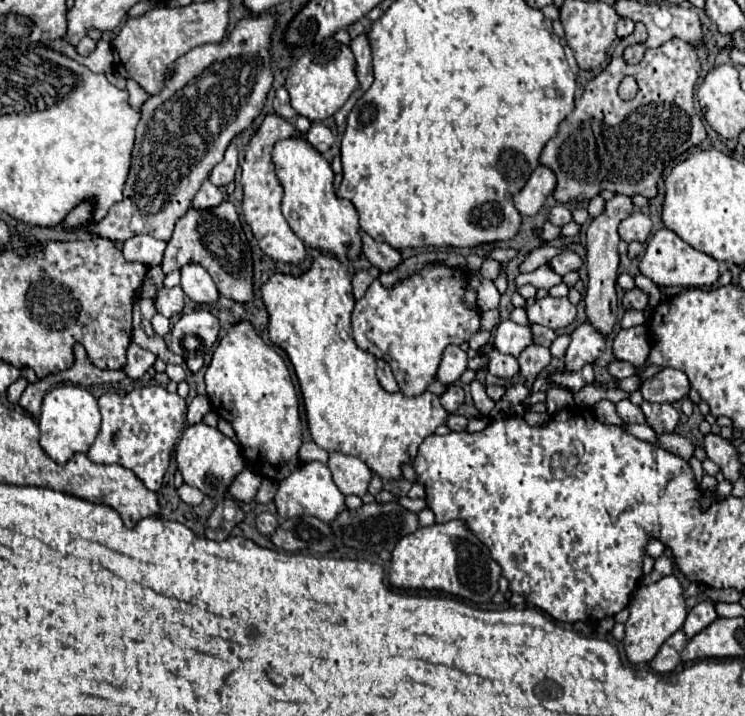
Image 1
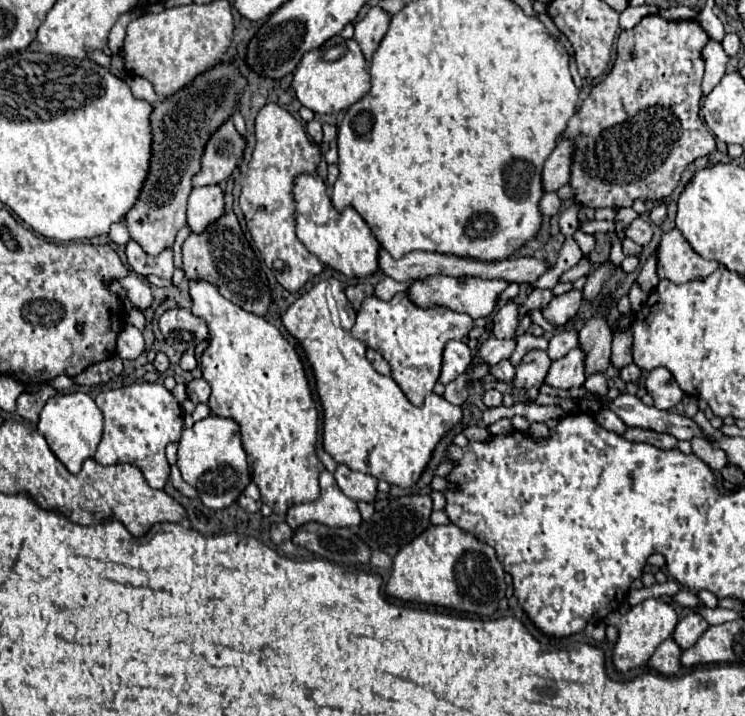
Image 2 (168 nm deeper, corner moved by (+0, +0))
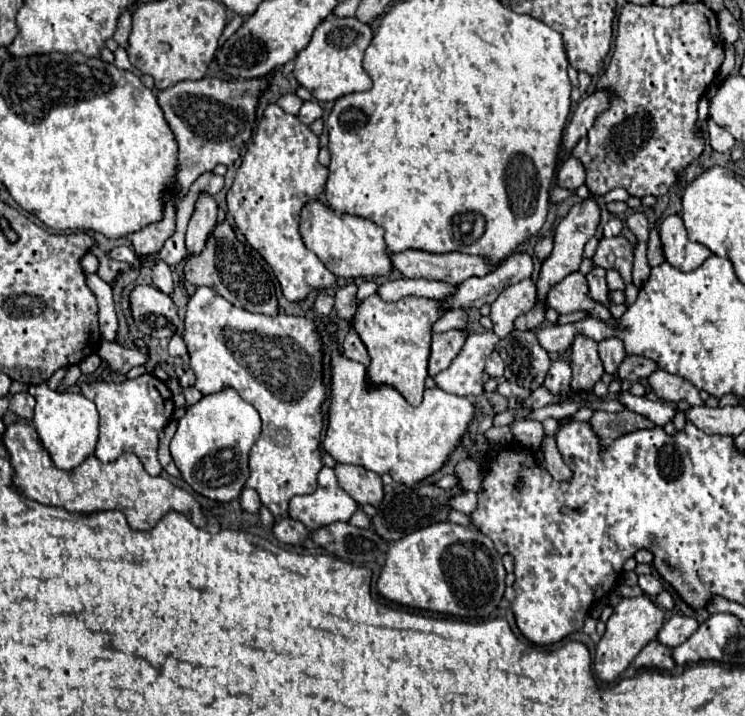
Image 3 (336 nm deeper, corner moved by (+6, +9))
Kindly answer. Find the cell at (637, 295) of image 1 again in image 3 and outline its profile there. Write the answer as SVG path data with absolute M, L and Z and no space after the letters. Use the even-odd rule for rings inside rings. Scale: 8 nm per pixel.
M651 227L651 235L649 235L649 247L647 247L647 259L649 259L649 265L651 267L657 267L665 261L665 255L663 255L663 249L661 249L661 239L659 239L659 233L655 227Z

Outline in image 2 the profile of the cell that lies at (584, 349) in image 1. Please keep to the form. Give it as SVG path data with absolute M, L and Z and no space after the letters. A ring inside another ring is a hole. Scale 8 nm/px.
M581 346L569 350L563 358L555 360L545 378L545 384L561 390L581 388L583 382L585 382L585 354Z

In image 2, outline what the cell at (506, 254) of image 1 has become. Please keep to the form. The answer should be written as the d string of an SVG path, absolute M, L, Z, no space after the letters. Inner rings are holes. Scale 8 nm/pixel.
M547 192L547 194L541 198L541 204L539 204L541 214L547 216L547 218L559 214L559 206L561 206L561 200L559 200L559 196L557 196L555 192Z

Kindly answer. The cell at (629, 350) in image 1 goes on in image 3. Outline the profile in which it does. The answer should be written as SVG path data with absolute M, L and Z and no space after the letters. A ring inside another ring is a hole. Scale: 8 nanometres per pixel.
M609 337L605 341L599 343L599 359L603 363L605 373L609 375L617 375L617 369L621 365L621 361L625 359L625 349L623 349L623 341L617 337Z

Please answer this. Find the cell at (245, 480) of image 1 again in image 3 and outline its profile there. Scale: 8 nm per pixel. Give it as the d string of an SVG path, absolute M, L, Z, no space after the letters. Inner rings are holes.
M243 489L241 493L241 507L247 511L247 513L259 513L259 507L261 507L261 499L259 495L253 491L253 489Z

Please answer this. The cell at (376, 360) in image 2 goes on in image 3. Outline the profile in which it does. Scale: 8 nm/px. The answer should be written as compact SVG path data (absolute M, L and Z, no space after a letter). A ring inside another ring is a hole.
M349 331L347 337L345 337L345 343L343 343L343 355L351 361L357 361L357 363L363 363L363 365L369 365L369 355L367 355L367 349L365 345L361 343L359 335L355 331Z

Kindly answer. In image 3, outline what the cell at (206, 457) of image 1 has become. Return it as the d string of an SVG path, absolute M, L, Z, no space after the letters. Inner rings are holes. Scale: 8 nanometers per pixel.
M221 389L211 395L203 395L195 405L191 405L179 419L177 433L171 439L171 457L179 467L183 479L203 497L215 501L233 501L239 497L245 481L249 477L249 451L261 437L261 419L253 405L243 401L235 389Z

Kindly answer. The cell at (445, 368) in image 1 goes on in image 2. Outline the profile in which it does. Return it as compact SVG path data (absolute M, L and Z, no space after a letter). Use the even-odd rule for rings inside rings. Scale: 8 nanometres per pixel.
M449 340L443 350L443 368L441 368L439 382L449 384L451 380L455 380L459 374L463 374L467 370L471 360L473 360L473 356L465 342Z

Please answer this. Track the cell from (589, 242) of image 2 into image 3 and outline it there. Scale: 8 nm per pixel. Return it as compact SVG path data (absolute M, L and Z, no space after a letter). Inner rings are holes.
M591 197L585 199L585 201L581 201L581 203L575 203L569 209L567 217L561 219L561 223L555 229L555 237L553 237L555 247L553 247L551 255L541 263L541 271L539 271L539 277L537 277L537 283L535 283L537 285L537 299L539 301L545 301L547 299L547 293L549 293L549 289L553 285L557 285L569 273L573 273L573 271L579 269L579 265L583 261L583 247L595 235L597 225L599 225L599 219L601 219L601 209L599 209L597 201L591 199Z

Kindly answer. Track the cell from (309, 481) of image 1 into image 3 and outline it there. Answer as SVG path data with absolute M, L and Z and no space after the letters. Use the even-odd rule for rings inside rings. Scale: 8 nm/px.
M331 467L319 471L317 491L311 495L297 495L289 503L289 517L301 521L309 531L331 525L335 521L349 521L359 505L337 483Z

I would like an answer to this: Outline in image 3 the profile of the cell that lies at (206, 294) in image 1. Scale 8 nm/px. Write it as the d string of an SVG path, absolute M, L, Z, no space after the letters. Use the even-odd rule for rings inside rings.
M197 287L195 295L187 303L185 333L183 339L189 351L189 367L195 371L195 389L203 395L217 393L223 387L235 387L235 391L251 403L263 421L263 435L253 445L249 455L251 475L247 487L255 489L263 505L281 517L287 513L289 501L295 495L313 493L317 489L317 473L323 467L321 455L321 431L323 431L323 403L327 389L323 383L323 341L313 319L297 315L257 315L245 309L235 309L227 299L217 295L211 287Z

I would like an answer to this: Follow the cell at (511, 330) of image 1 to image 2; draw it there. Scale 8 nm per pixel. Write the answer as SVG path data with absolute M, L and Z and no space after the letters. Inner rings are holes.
M489 338L481 344L475 360L485 360L487 364L495 366L497 362L509 358L515 350L515 338L509 338L509 340L499 340L499 338Z

